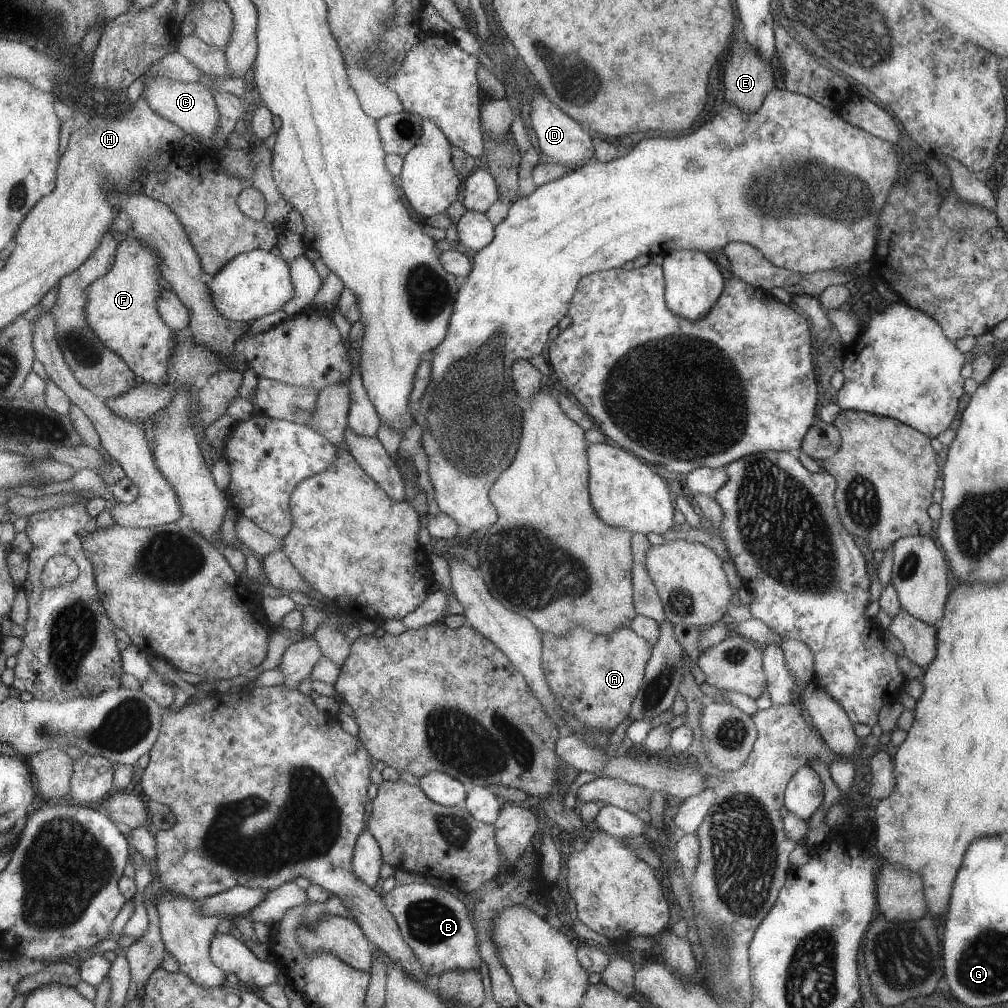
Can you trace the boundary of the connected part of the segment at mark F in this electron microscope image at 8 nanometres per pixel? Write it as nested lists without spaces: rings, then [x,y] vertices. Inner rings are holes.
[[[129,235],[125,241],[119,244],[115,267],[105,276],[101,276],[94,284],[87,288],[87,320],[95,334],[103,338],[103,342],[115,350],[119,356],[125,358],[125,362],[131,366],[131,369],[137,376],[141,376],[145,383],[165,384],[169,378],[169,362],[175,354],[175,340],[177,336],[175,330],[163,320],[163,314],[159,312],[159,298],[161,292],[165,292],[165,287],[161,283],[165,276],[161,274],[163,270],[163,258],[145,246],[139,238]]]

